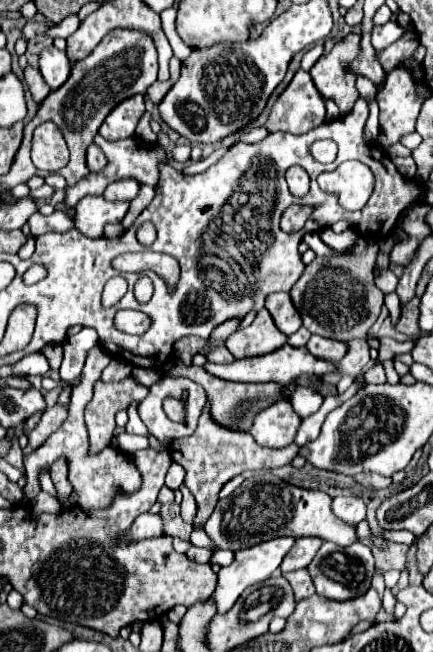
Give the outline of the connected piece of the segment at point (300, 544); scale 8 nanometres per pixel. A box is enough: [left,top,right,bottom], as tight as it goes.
[281,537,323,571]

